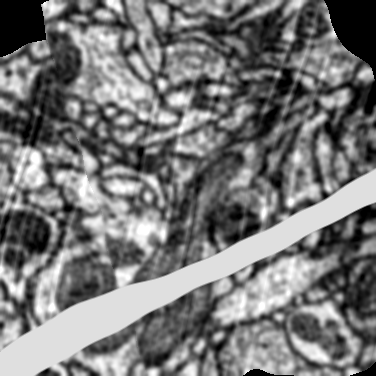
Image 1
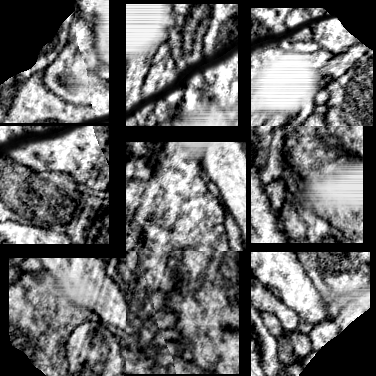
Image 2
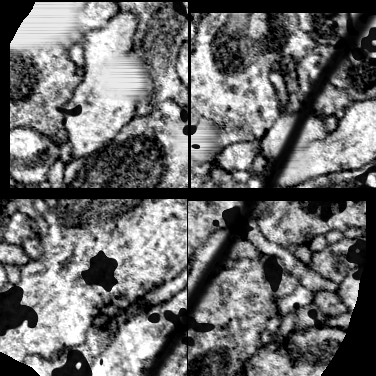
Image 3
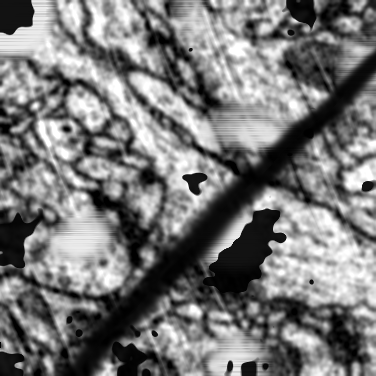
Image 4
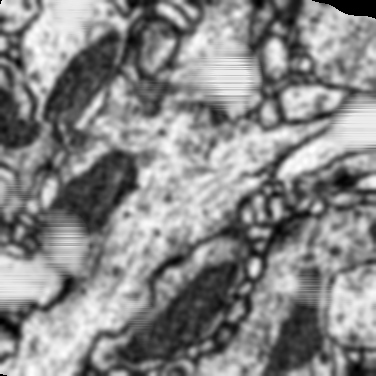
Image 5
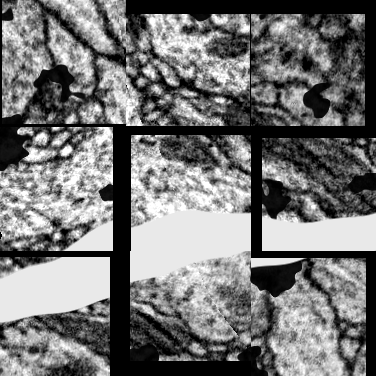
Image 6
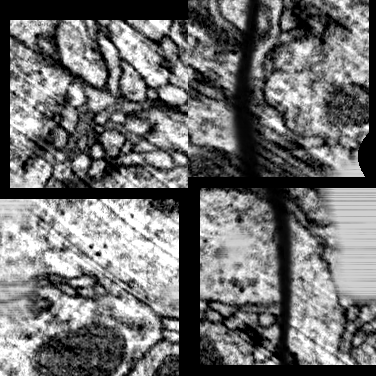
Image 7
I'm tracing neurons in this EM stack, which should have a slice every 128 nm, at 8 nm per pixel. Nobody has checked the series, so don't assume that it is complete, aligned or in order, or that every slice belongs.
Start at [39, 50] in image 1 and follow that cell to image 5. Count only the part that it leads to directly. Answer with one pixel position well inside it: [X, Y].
[281, 342]

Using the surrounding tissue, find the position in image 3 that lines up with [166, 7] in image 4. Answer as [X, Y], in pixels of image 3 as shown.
[341, 252]

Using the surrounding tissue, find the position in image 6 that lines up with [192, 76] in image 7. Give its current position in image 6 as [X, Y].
[171, 72]

